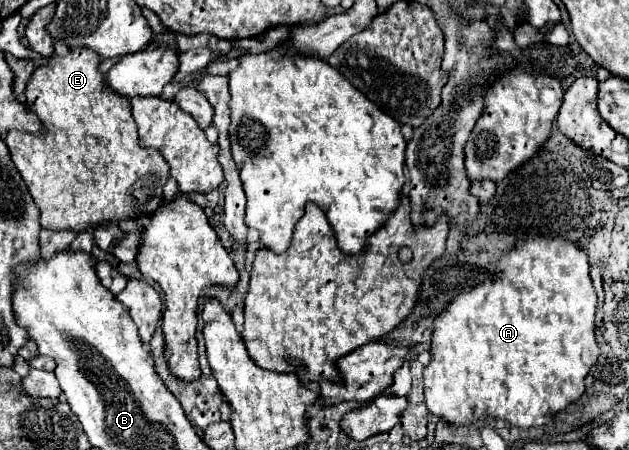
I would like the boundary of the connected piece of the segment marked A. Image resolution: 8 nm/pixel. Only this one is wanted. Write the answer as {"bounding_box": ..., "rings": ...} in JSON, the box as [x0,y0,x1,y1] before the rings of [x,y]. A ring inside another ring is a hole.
{"bounding_box":[423,235,601,428],"rings":[[[538,235],[527,238],[525,242],[519,242],[509,254],[501,258],[497,266],[497,278],[493,282],[483,282],[469,292],[461,292],[449,302],[447,310],[437,316],[433,342],[431,342],[431,362],[425,366],[425,372],[423,372],[427,410],[451,426],[479,424],[483,422],[483,418],[501,418],[503,422],[507,422],[507,426],[515,426],[515,428],[545,426],[549,420],[553,420],[555,414],[571,406],[585,392],[583,380],[589,374],[591,366],[597,362],[601,352],[595,340],[595,310],[597,310],[597,296],[589,278],[589,262],[587,262],[587,256],[575,244],[563,238],[551,237],[551,235]]]}

